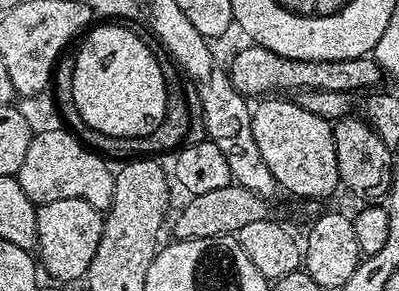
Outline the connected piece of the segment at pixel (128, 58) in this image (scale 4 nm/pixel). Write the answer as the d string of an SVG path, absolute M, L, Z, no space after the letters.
M124 24L102 25L106 26L93 25L83 35L80 51L75 51L74 104L90 128L111 138L141 138L164 122L167 94L162 71L135 29L127 30Z

